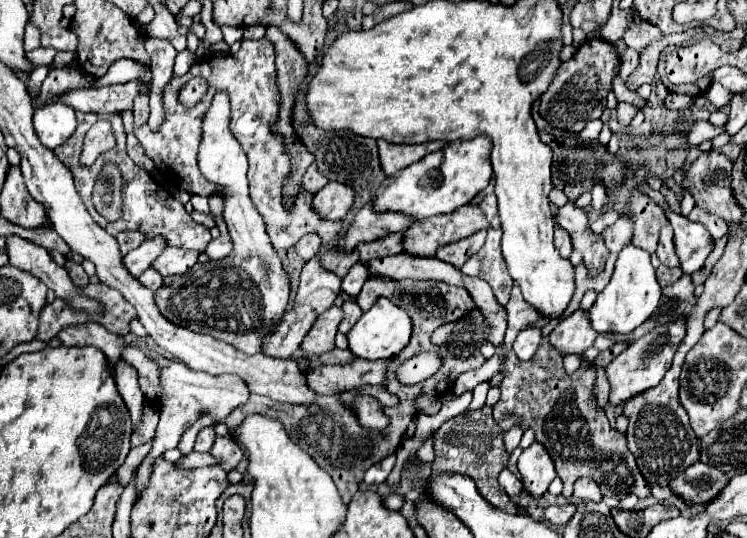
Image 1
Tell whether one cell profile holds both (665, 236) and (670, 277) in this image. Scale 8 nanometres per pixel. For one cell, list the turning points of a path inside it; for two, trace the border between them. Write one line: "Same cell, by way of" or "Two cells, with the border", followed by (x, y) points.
Two cells, with the border (656, 253), (662, 264), (665, 264), (670, 268), (679, 267)

